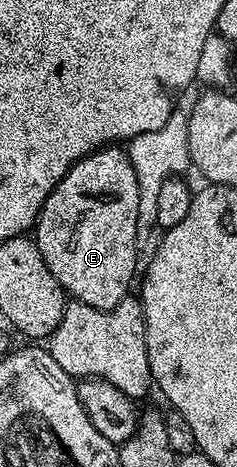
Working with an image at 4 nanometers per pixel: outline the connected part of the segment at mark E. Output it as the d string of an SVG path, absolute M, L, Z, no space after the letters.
M120 145L101 147L100 150L92 152L92 154L86 156L85 159L78 160L66 173L66 177L62 177L62 181L58 181L58 185L52 190L50 197L46 197L46 201L42 205L34 228L34 238L38 249L42 253L42 261L46 261L50 273L54 273L54 277L63 285L65 292L67 292L75 302L85 303L94 309L102 309L103 311L114 309L121 301L129 298L131 291L128 290L131 289L132 278L136 275L136 258L138 258L138 252L136 250L137 233L138 177L134 177L134 165L130 161L127 150Z

